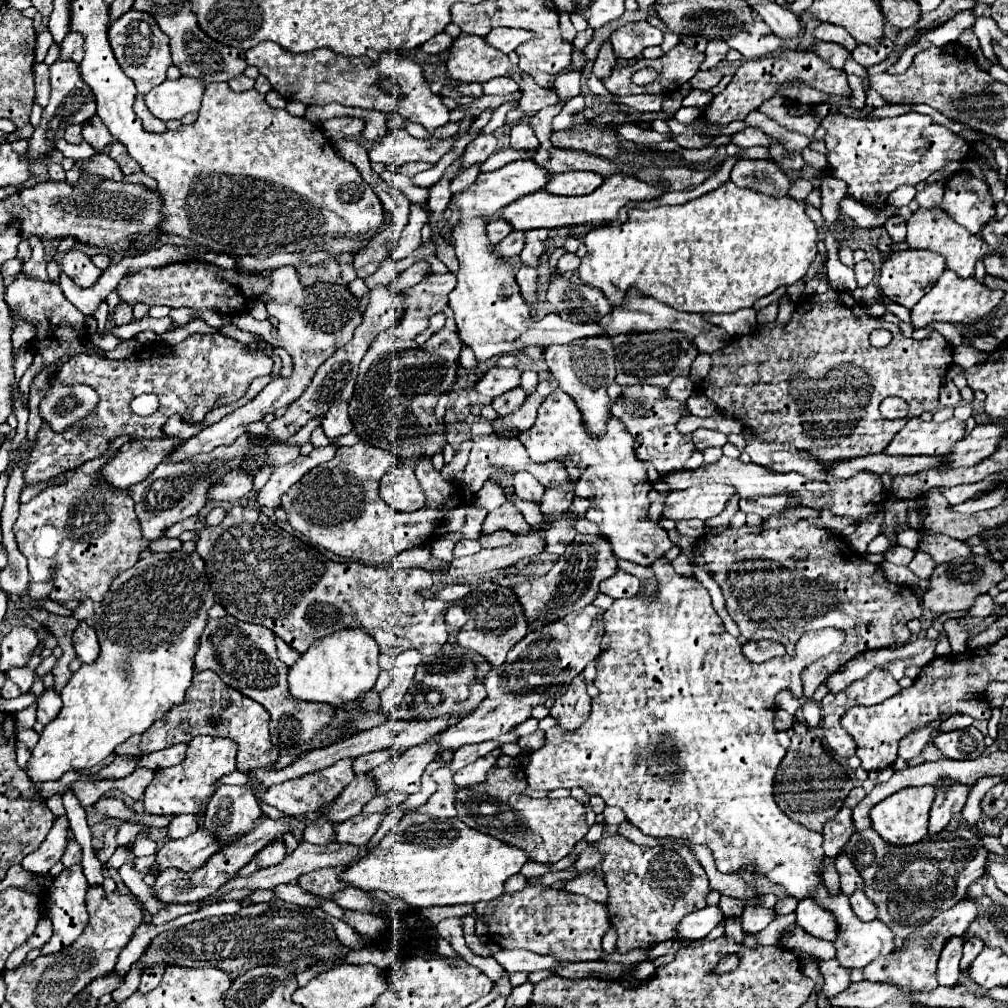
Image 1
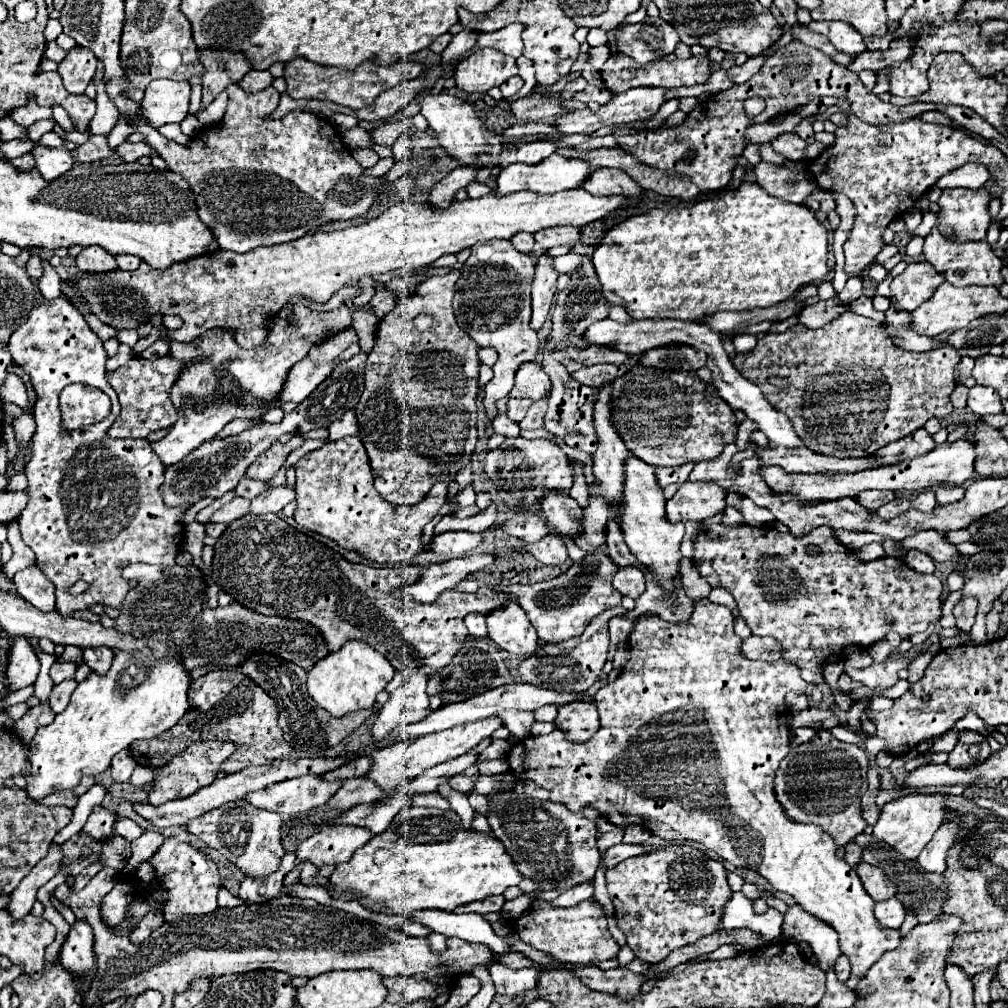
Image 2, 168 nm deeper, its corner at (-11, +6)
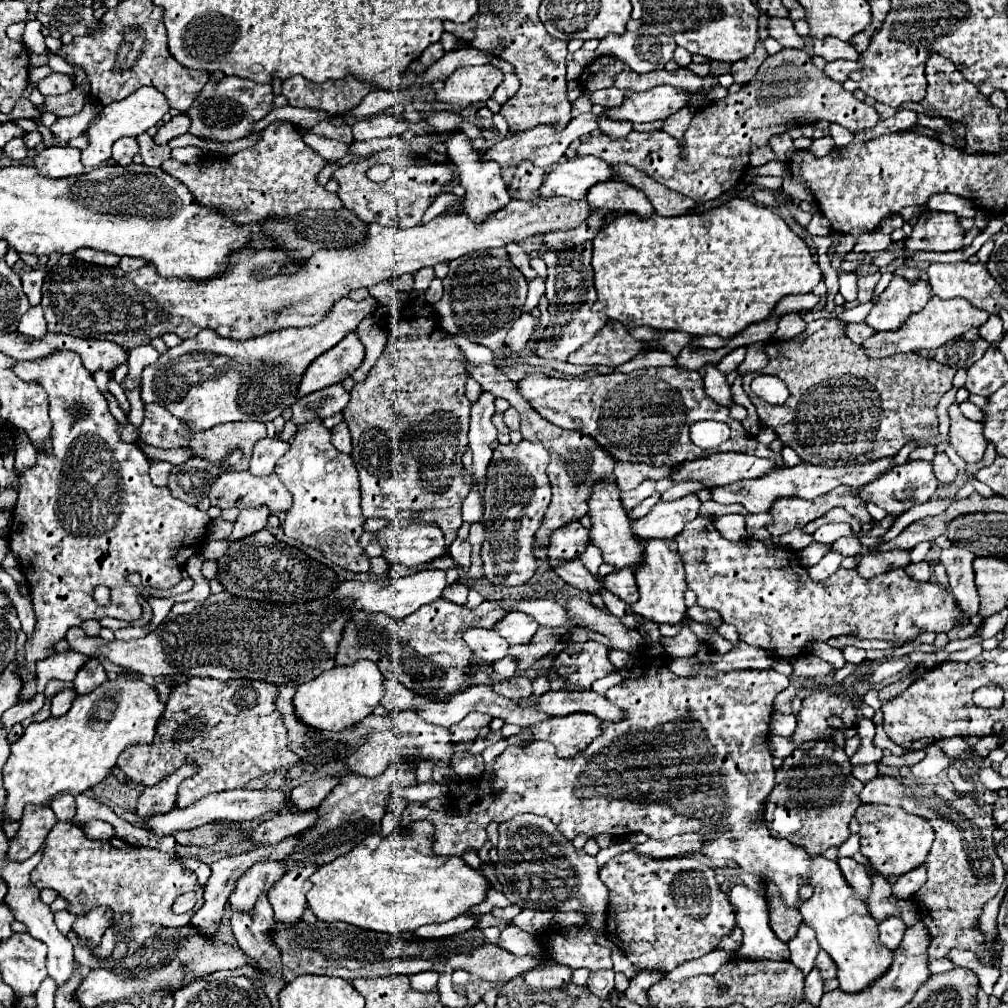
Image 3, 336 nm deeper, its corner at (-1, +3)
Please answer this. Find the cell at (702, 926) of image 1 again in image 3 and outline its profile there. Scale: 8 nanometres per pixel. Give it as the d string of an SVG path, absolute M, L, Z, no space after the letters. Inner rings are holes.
M734 885L730 889L730 901L738 907L736 923L744 931L742 949L737 951L741 959L788 959L790 951L780 941L768 923L768 901L762 893L748 889L746 885Z

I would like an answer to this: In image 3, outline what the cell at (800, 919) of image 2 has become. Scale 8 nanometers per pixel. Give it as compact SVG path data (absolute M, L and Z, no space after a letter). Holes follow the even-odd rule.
M812 969L808 975L806 975L806 987L804 987L804 1001L806 1003L812 1003L812 1005L818 1005L820 1003L820 997L822 997L822 977L816 969Z

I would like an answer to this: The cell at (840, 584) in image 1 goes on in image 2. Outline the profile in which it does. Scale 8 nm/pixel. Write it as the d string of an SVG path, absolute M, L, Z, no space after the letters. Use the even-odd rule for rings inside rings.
M740 526L740 528L722 528L722 530L706 530L698 532L694 538L696 554L694 566L704 576L710 586L726 588L750 626L752 634L756 636L774 636L780 640L782 648L786 648L786 640L802 638L808 644L816 646L844 646L856 644L862 648L872 646L874 642L882 640L888 632L896 632L900 636L924 632L926 626L942 616L942 582L934 574L920 574L906 566L900 558L878 558L872 562L858 560L856 552L840 544L828 526L814 528L808 536L796 538L790 532L780 532L772 526L754 528L754 526ZM808 544L816 544L822 550L820 558L808 558L804 548Z

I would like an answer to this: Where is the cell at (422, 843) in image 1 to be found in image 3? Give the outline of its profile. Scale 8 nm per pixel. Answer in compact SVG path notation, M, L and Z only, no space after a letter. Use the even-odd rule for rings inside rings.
M416 821L410 825L408 833L402 837L370 835L360 845L356 845L348 855L334 859L332 863L318 867L310 877L312 889L308 891L308 907L316 919L326 923L348 923L360 929L378 933L402 933L416 931L428 923L444 923L474 907L486 899L488 881L480 871L474 871L460 857L438 857L432 853L432 823Z

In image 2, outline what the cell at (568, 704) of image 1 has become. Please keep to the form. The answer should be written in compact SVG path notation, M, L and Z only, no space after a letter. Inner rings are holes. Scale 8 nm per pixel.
M570 702L558 708L558 716L554 720L556 728L568 734L570 742L586 742L600 728L596 702Z

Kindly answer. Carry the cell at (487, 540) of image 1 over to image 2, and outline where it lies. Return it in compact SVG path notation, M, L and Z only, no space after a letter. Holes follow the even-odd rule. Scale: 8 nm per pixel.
M554 534L544 536L540 542L526 542L526 540L518 540L518 542L524 546L526 552L530 552L536 560L540 560L546 566L558 566L568 558L564 542Z

